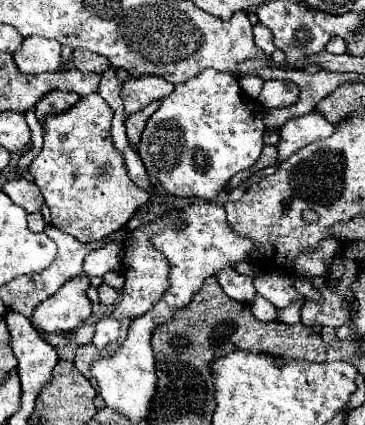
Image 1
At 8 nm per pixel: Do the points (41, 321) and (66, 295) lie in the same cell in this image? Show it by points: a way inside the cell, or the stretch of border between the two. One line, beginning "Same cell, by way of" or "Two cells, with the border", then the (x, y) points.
Same cell, by way of (55, 309)

